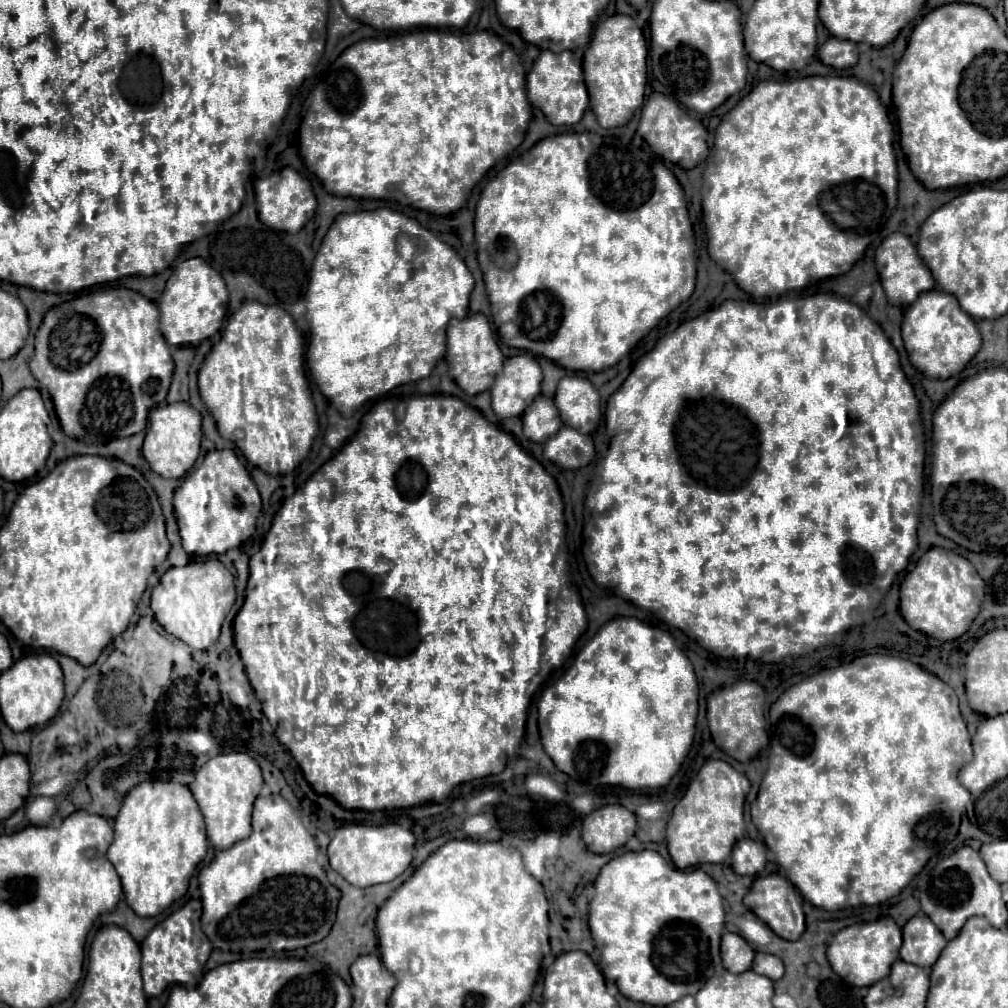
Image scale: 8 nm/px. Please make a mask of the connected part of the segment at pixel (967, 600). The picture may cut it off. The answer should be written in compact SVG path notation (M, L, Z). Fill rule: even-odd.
M933 547L903 579L899 609L913 629L923 631L925 635L939 641L951 641L961 637L969 629L971 621L977 617L983 601L983 587L983 579L965 557L943 547Z

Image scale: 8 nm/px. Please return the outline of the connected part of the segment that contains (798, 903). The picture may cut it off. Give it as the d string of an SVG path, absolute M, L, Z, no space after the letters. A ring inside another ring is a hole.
M771 873L766 876L758 876L751 885L749 893L743 899L745 907L753 911L763 923L767 923L779 937L797 941L806 929L805 915L803 912L802 898L795 887L785 877Z

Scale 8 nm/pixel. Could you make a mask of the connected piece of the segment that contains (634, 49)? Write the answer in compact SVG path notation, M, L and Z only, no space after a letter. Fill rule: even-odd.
M611 15L595 27L583 57L583 73L599 125L609 129L629 123L635 109L643 105L647 81L647 41L629 15Z

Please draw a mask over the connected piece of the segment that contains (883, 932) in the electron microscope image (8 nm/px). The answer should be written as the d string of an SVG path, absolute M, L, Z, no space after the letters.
M891 917L845 927L833 937L833 943L827 949L827 959L833 971L847 983L853 983L857 987L873 985L877 979L889 975L889 967L899 959L899 947L891 941L891 935L895 933L899 933L899 929Z

